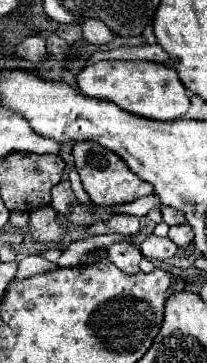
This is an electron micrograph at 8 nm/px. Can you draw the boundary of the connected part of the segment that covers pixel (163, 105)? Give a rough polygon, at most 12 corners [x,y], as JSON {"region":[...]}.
{"region":[[151,61],[89,63],[85,95],[173,121],[189,109],[177,71]]}

